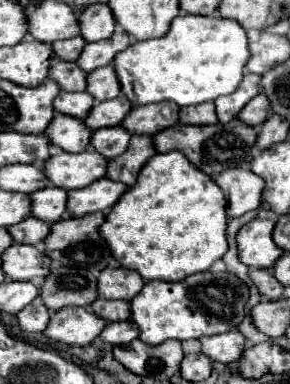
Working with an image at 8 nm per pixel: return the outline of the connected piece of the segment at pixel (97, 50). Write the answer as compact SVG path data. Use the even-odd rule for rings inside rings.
M115 29L113 37L103 39L103 41L95 41L95 43L87 43L79 55L79 59L75 61L83 71L93 71L97 67L105 67L111 65L111 61L115 59L115 55L123 49L127 49L133 43L131 37L127 37L127 33L123 33L123 29Z

